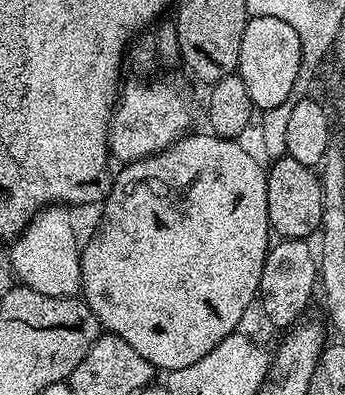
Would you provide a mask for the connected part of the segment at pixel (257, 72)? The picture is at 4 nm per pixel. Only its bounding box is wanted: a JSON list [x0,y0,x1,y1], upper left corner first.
[237,17,303,110]

